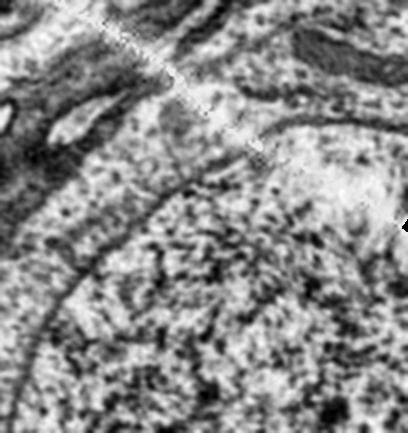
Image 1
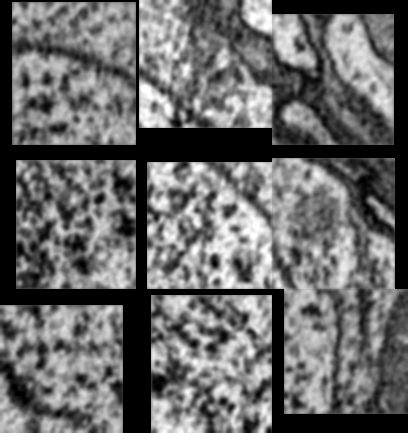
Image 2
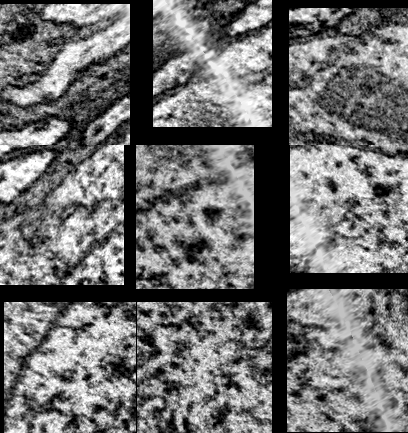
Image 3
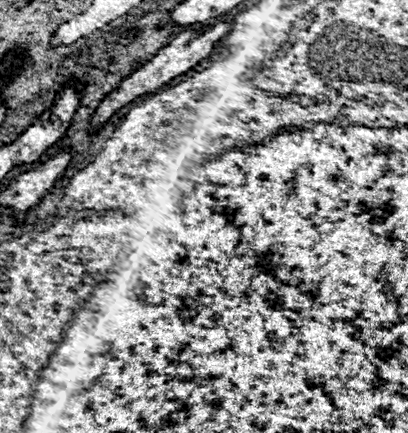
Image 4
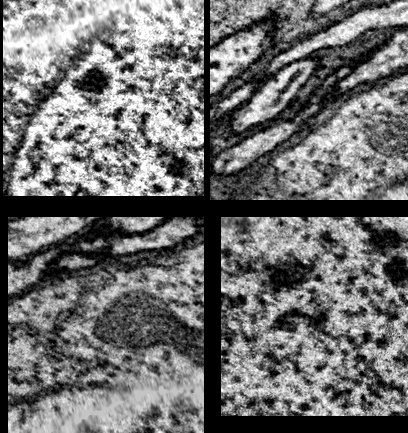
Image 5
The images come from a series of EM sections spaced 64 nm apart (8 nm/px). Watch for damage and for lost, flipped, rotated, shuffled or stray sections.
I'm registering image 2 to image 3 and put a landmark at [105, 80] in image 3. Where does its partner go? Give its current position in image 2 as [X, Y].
[377, 126]

